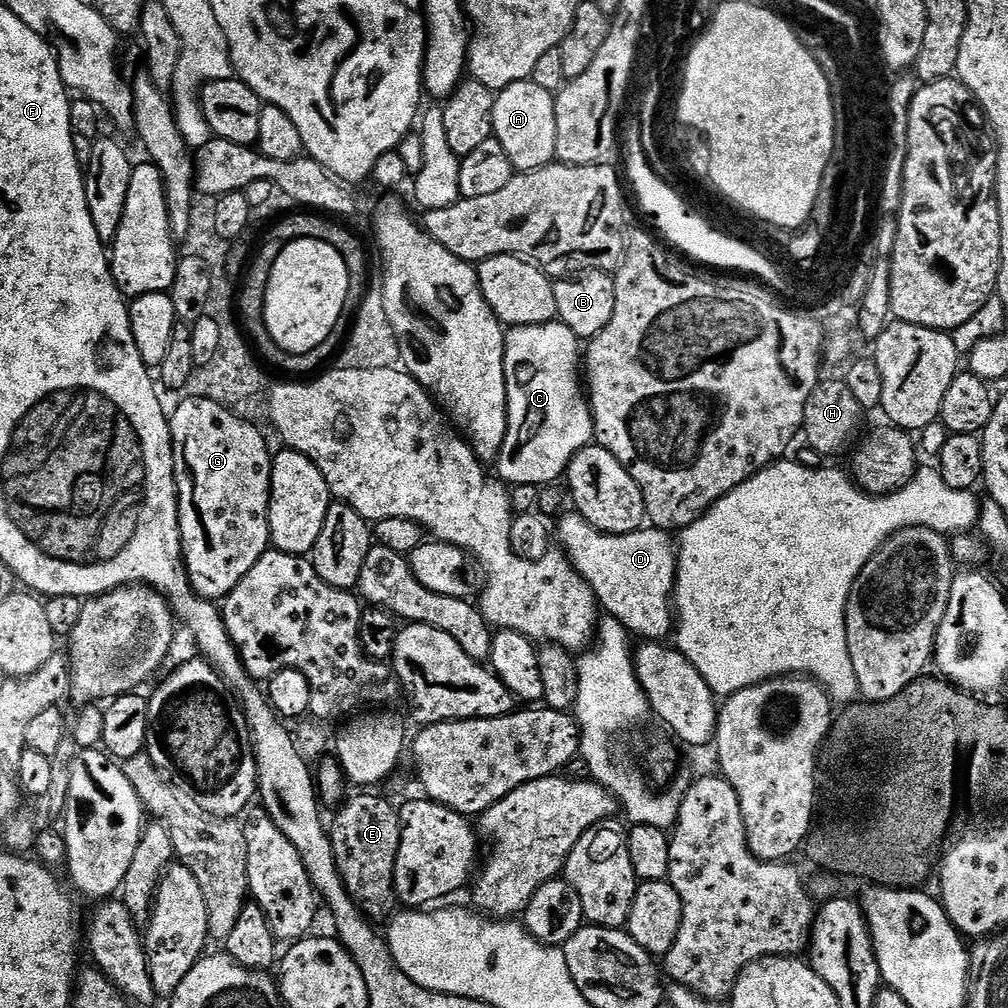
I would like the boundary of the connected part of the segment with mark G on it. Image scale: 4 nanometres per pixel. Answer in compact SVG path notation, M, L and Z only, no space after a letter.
M184 398L176 409L171 409L170 423L184 568L188 571L188 581L193 590L203 600L220 602L232 593L242 578L246 578L246 574L250 574L254 562L269 551L268 511L273 453L268 452L268 444L253 421L235 416L218 402Z

